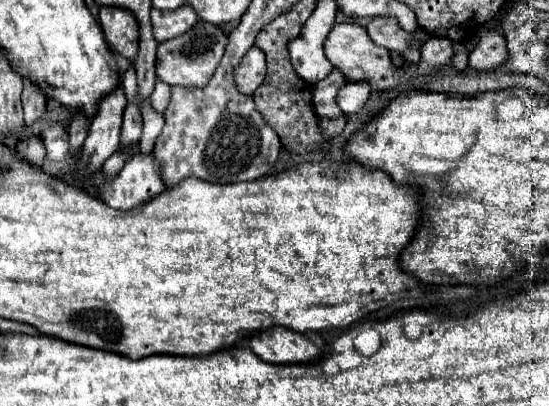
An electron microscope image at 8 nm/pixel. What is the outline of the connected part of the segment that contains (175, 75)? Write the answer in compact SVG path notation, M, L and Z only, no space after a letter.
M198 22L190 32L158 44L156 76L170 86L204 86L218 66L226 46L226 34L212 24Z

